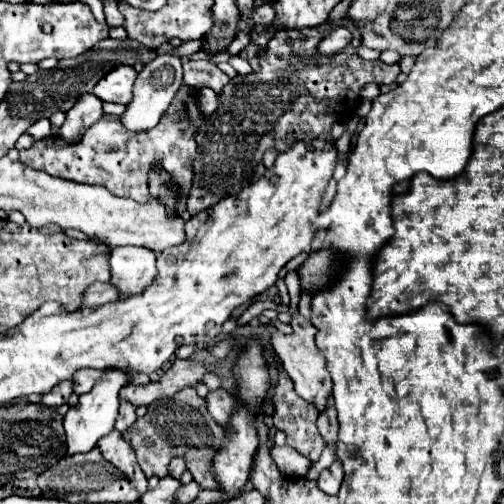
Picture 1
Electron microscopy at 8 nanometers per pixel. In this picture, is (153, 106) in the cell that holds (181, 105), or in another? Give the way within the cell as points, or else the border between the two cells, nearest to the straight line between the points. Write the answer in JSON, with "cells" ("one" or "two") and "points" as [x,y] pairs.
{"cells":"two","points":[[121,118],[125,129],[135,131],[152,129],[160,121],[162,114],[168,111],[172,100],[176,97],[183,83]]}

